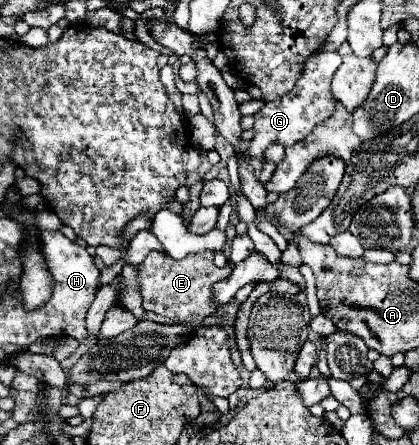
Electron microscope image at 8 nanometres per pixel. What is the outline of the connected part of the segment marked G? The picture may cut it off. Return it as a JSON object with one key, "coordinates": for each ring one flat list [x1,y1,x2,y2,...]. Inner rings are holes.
{"coordinates":[[317,51,315,55,311,55,305,65,303,65,303,71,301,71,301,77,295,81,295,87,283,95,281,99,275,99,275,101,267,101,255,115,255,125,253,125,253,139,249,143,249,151,247,151,247,157,251,161,261,161,263,159,263,153,269,145,273,143,279,143,283,147,291,147,293,143,305,139,313,127,317,127,319,123,323,123,325,119,329,119,335,109,337,109,337,99,333,97,329,85,331,85,331,77,333,73,337,71,341,59,339,55,333,53,327,53,327,51]]}

